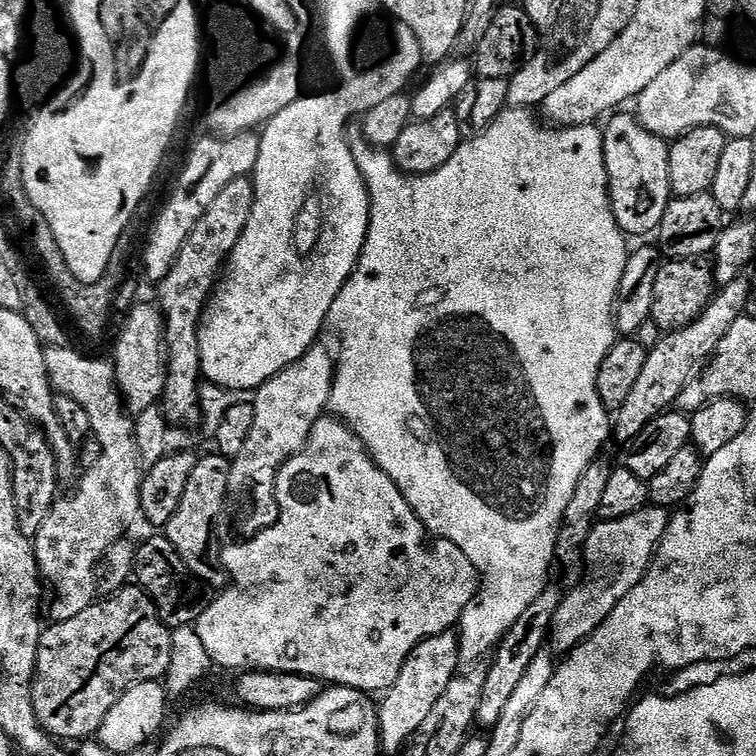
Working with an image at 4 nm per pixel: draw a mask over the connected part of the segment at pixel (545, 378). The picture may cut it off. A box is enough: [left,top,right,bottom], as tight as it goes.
[328,106,630,665]

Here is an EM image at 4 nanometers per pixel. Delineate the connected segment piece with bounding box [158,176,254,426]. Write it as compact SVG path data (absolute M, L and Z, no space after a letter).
M239 176L226 186L210 202L210 210L198 218L198 226L186 238L178 258L170 266L167 274L158 282L160 300L158 307L164 313L164 344L166 345L166 367L168 381L164 387L162 409L164 417L172 426L194 426L201 421L200 390L200 355L198 354L198 330L200 315L208 303L221 275L228 263L228 256L238 246L242 230L250 218L254 206L254 186L248 176Z

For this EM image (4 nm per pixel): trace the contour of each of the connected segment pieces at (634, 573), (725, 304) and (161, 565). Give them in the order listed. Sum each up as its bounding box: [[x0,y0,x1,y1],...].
[[550,506,669,654],[614,275,753,442],[135,535,206,630]]

